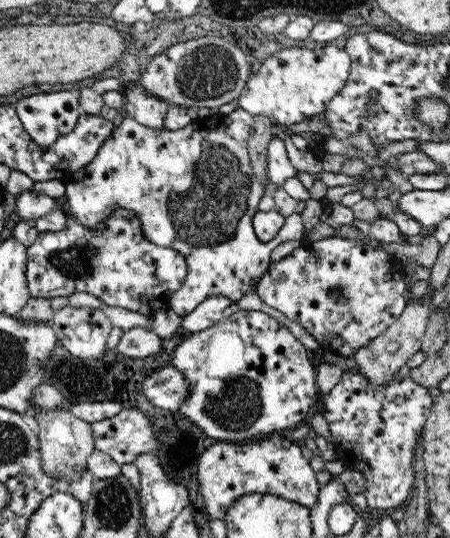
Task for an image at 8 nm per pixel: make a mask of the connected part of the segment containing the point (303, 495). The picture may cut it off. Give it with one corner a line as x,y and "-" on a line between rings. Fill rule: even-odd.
281,435
245,444
213,442
200,455
197,475
210,520
223,518
234,502
250,494
268,494
310,508
318,500
320,492
316,472
302,455
300,443

